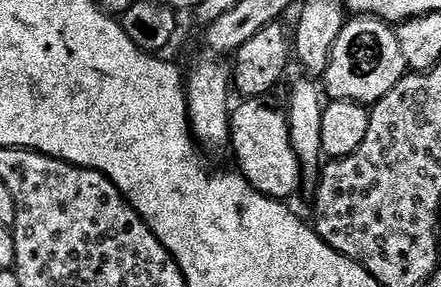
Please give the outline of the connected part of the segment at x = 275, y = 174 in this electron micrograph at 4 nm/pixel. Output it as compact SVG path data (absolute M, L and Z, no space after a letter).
M250 97L239 102L241 105L231 110L230 113L230 153L236 156L235 168L249 183L253 185L257 193L272 197L276 201L287 202L302 185L300 176L300 164L298 157L294 155L294 147L290 143L290 127L288 126L288 114L283 108L276 109L272 99L263 97Z

